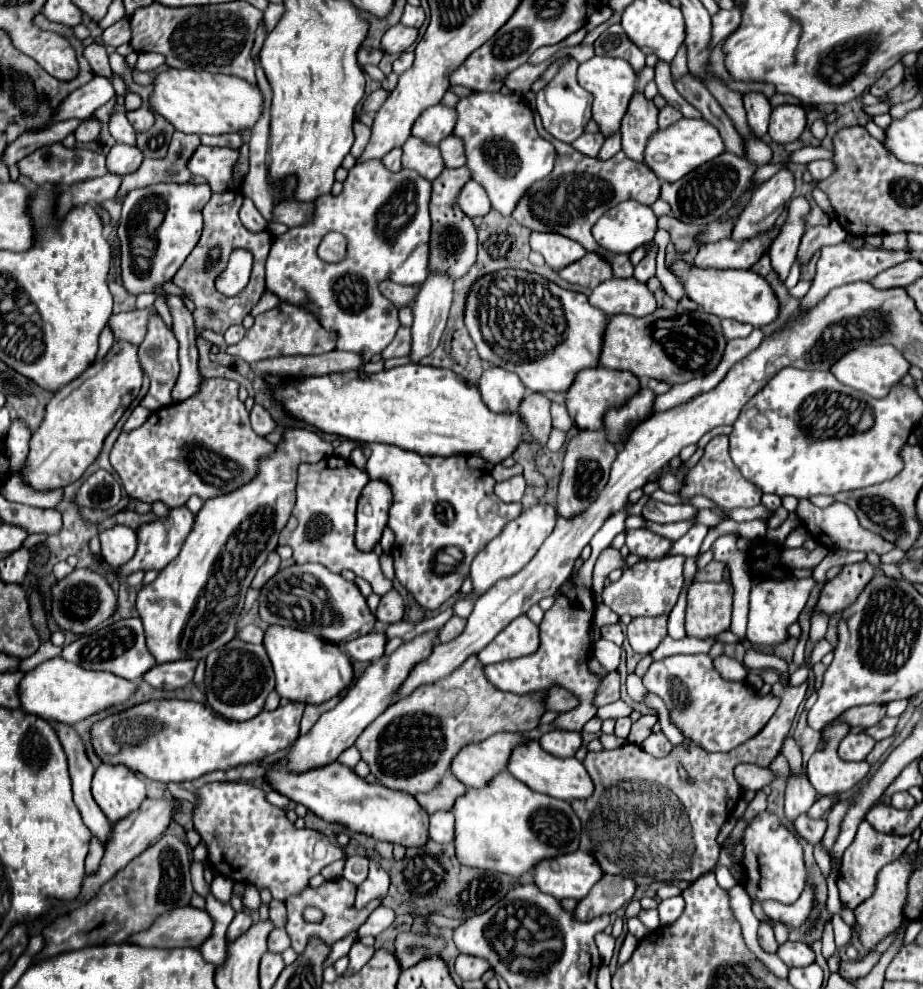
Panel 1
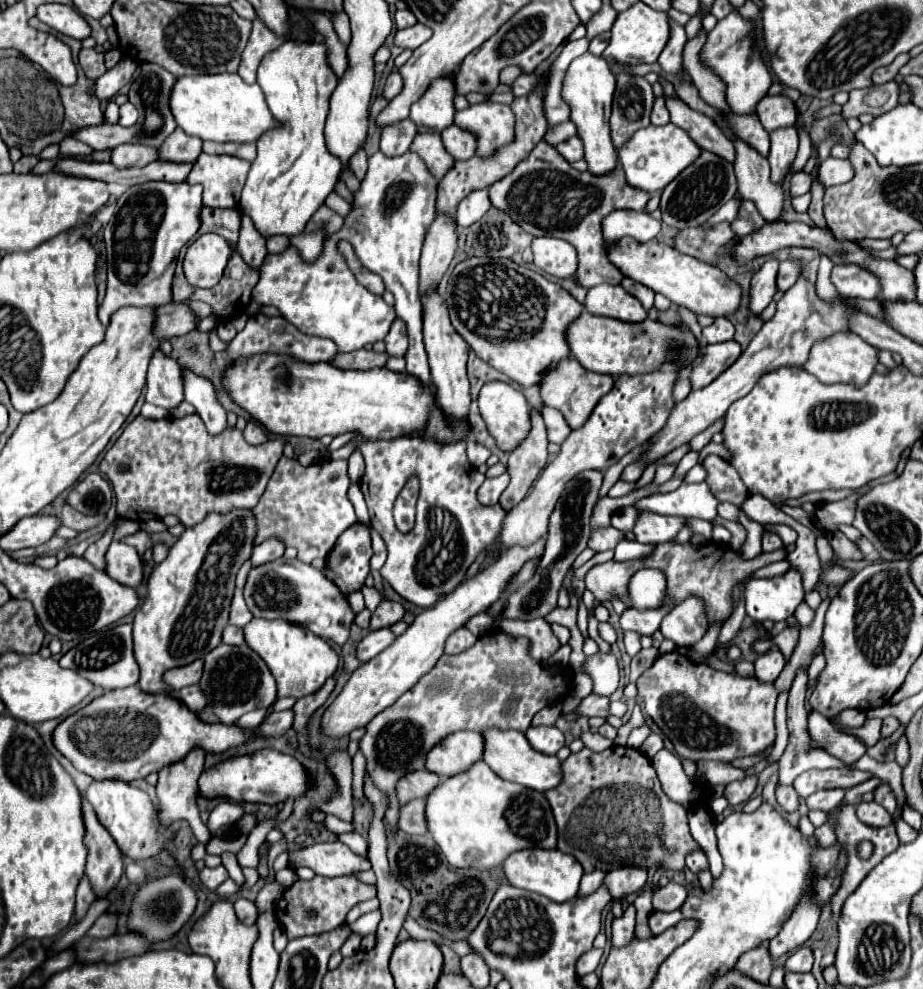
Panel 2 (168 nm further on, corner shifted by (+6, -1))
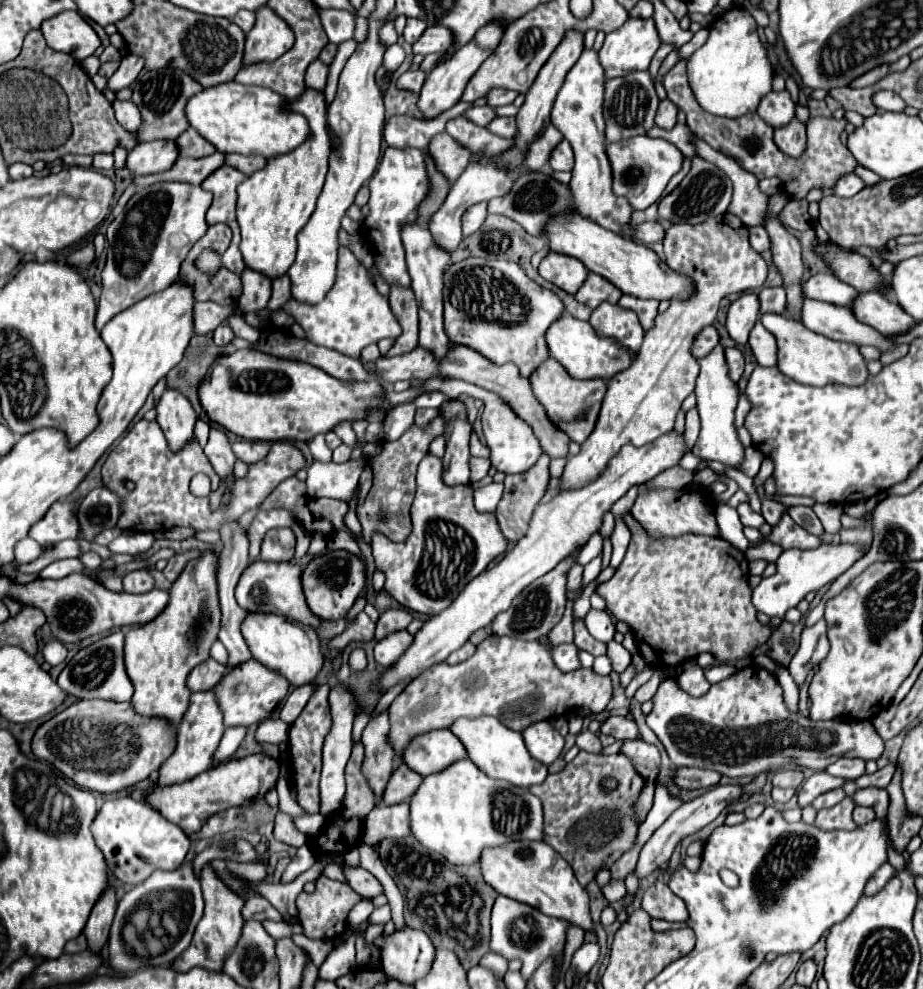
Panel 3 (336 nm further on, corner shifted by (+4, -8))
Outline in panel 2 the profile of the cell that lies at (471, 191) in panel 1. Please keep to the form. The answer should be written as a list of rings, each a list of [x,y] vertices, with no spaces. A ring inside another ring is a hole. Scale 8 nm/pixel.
[[[479,189],[469,193],[457,207],[457,225],[459,227],[469,227],[475,221],[479,221],[487,211],[489,211],[489,195],[487,189]]]

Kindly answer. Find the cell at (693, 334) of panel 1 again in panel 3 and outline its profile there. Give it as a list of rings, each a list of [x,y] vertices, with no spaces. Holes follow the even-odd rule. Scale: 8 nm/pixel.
[[[567,312],[555,324],[549,326],[545,336],[547,336],[549,354],[555,360],[559,360],[573,378],[603,378],[603,380],[609,380],[617,372],[625,370],[637,356],[637,352],[627,352],[625,348],[619,348],[619,344],[615,344],[615,340],[607,340],[605,336],[599,336],[595,332],[595,328],[591,328],[589,322],[577,320]]]

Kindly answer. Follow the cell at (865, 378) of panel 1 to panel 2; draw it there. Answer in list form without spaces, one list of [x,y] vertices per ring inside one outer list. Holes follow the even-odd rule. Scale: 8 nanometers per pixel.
[[[833,333],[831,337],[825,337],[823,341],[817,341],[811,349],[809,359],[803,363],[803,369],[815,375],[821,383],[853,383],[853,385],[865,385],[869,377],[873,375],[873,369],[877,365],[877,349],[869,347],[861,337],[853,333]]]

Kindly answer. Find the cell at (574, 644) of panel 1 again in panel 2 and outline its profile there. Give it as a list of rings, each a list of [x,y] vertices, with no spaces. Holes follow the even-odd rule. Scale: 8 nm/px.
[[[683,483],[677,491],[641,499],[637,507],[645,507],[663,515],[683,515],[705,521],[713,521],[717,517],[717,499],[707,483]]]

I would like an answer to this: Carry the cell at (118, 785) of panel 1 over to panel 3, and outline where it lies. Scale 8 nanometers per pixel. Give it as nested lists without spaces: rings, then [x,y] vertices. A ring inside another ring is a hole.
[[[131,796],[103,802],[91,824],[91,832],[111,874],[131,886],[141,884],[155,870],[179,868],[189,850],[189,836],[177,824],[169,824],[169,820],[159,816],[157,810],[133,800]]]

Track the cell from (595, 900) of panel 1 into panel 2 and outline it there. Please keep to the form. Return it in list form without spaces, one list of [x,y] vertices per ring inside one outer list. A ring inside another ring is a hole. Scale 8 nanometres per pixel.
[[[625,865],[621,869],[609,871],[605,877],[605,885],[617,899],[623,899],[623,895],[637,893],[645,885],[645,881],[647,881],[645,865]]]

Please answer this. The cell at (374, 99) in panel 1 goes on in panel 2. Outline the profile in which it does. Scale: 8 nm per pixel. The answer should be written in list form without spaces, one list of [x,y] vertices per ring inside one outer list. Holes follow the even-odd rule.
[[[393,71],[393,73],[387,77],[387,85],[385,85],[383,95],[385,95],[387,99],[393,99],[393,97],[397,97],[397,95],[401,93],[401,89],[403,89],[403,77],[401,77],[397,71]]]

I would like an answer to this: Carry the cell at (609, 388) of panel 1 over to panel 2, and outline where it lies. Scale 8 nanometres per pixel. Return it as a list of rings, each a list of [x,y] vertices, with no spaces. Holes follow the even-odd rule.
[[[563,359],[557,363],[557,367],[549,369],[545,373],[545,377],[539,383],[541,387],[541,399],[547,407],[559,409],[565,417],[565,421],[569,423],[571,429],[579,429],[583,427],[583,423],[589,419],[593,407],[599,403],[599,399],[611,391],[613,387],[613,377],[609,375],[601,375],[601,373],[591,373],[585,371],[577,361],[573,359]]]

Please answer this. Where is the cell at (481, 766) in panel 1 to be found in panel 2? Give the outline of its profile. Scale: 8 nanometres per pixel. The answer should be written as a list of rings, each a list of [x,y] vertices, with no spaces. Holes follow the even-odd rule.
[[[457,731],[443,737],[425,757],[425,769],[437,773],[439,777],[451,777],[453,773],[461,773],[461,769],[467,769],[473,761],[479,761],[483,753],[483,741],[481,733],[477,731]]]

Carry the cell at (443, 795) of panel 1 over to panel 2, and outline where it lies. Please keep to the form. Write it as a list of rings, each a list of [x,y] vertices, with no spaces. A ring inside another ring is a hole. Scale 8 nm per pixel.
[[[427,769],[407,773],[395,785],[399,803],[405,805],[405,801],[411,801],[413,797],[425,797],[425,793],[429,793],[429,789],[433,789],[433,785],[437,785],[437,781],[441,781],[441,777],[437,777],[435,773],[431,773]]]

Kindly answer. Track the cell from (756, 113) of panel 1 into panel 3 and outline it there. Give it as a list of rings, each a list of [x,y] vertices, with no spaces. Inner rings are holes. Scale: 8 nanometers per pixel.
[[[733,8],[711,24],[709,40],[687,64],[687,76],[697,102],[715,116],[739,118],[757,110],[761,98],[771,92],[775,70],[757,36],[757,22],[745,8]]]

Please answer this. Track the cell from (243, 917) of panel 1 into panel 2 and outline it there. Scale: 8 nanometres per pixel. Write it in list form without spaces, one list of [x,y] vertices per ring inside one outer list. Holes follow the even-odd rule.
[[[237,899],[235,901],[235,911],[237,911],[239,921],[245,923],[245,925],[253,925],[255,919],[259,917],[255,901],[249,901],[249,899]]]

